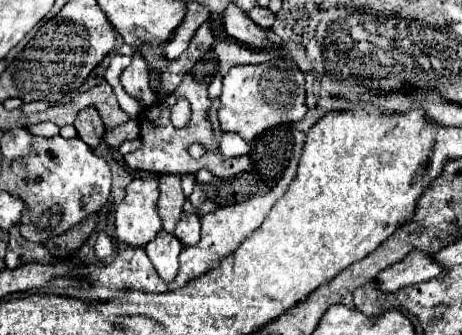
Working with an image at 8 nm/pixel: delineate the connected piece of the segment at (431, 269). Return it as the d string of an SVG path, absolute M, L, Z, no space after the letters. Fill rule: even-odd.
M413 250L401 262L381 270L375 278L375 284L381 292L397 292L399 288L433 280L441 272L443 272L443 268L435 262L433 254Z

